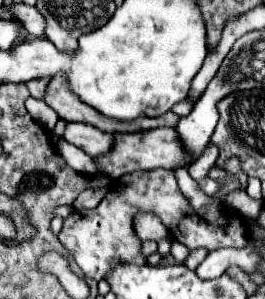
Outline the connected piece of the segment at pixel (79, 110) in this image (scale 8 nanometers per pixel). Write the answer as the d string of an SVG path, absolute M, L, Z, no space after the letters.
M59 73L59 77L51 79L43 101L49 107L53 107L61 119L89 123L105 133L131 133L131 131L135 133L135 131L147 131L147 129L157 129L157 127L175 127L179 123L179 115L175 115L173 111L153 117L153 119L141 117L135 121L117 121L117 119L103 117L103 113L99 113L97 109L91 109L87 103L79 101L79 97L75 97L71 93L71 89L67 89L67 77L63 77L63 73Z

